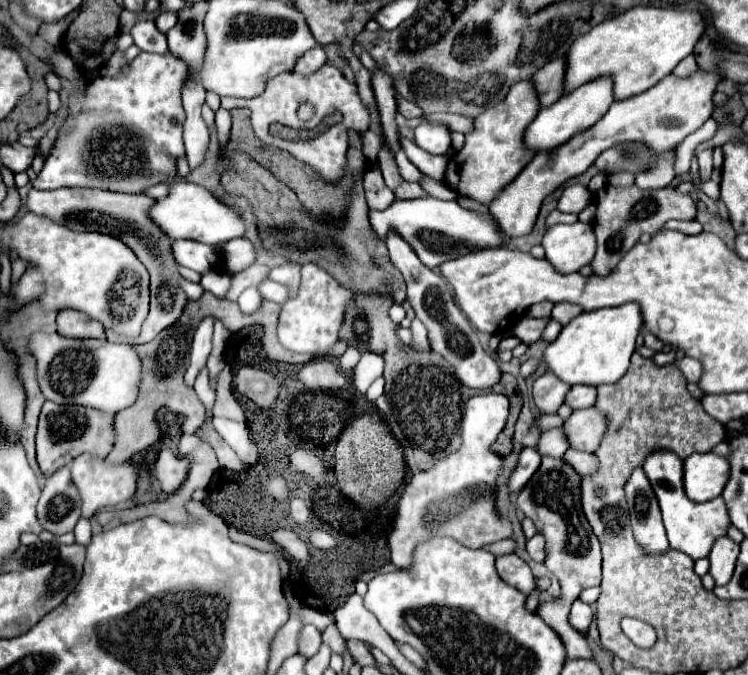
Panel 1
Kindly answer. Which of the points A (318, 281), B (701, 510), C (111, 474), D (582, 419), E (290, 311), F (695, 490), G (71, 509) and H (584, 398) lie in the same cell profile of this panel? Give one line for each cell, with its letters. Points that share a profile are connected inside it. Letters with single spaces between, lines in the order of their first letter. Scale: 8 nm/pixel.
A E
B
C
D
F
G
H

